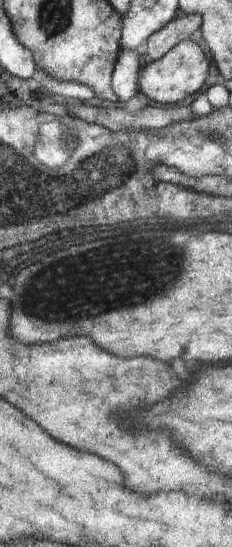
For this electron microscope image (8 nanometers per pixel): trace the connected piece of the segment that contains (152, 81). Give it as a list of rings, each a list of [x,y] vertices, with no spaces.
[[[183,40],[159,59],[146,64],[139,73],[138,87],[142,95],[152,102],[174,106],[174,103],[194,95],[202,87],[207,74],[208,63],[198,45],[190,40]]]

